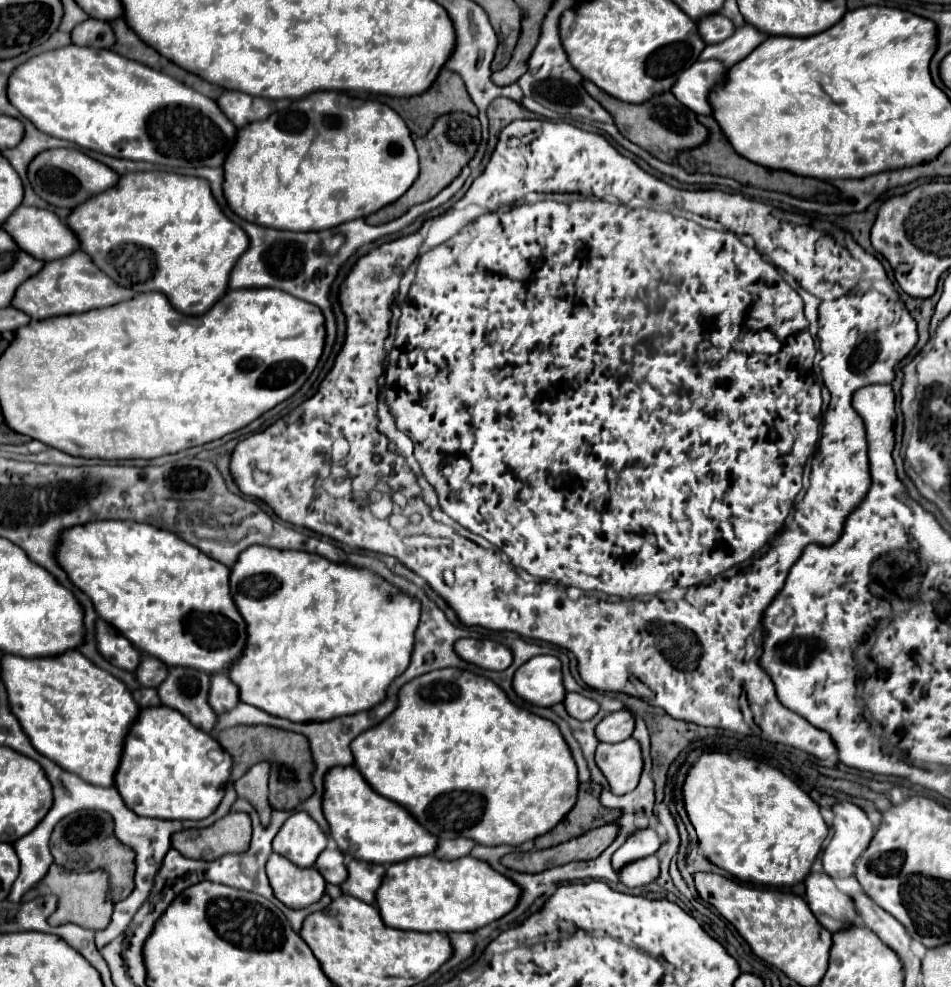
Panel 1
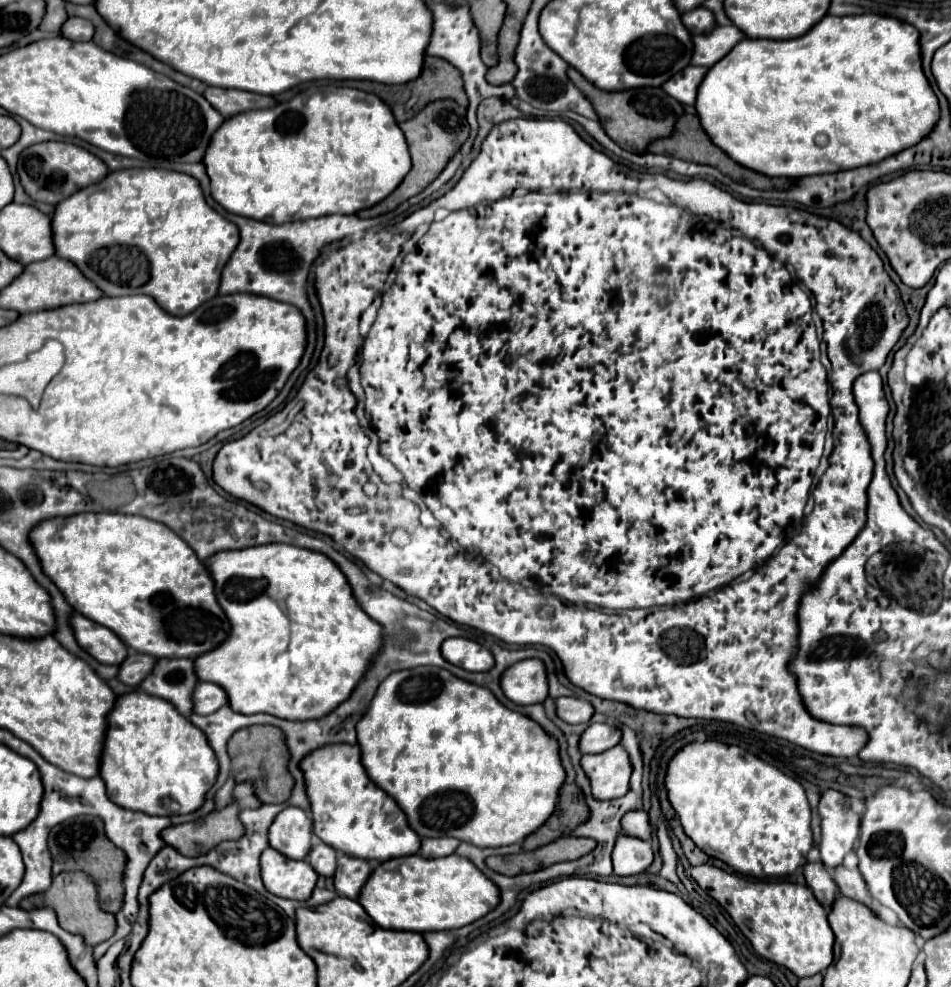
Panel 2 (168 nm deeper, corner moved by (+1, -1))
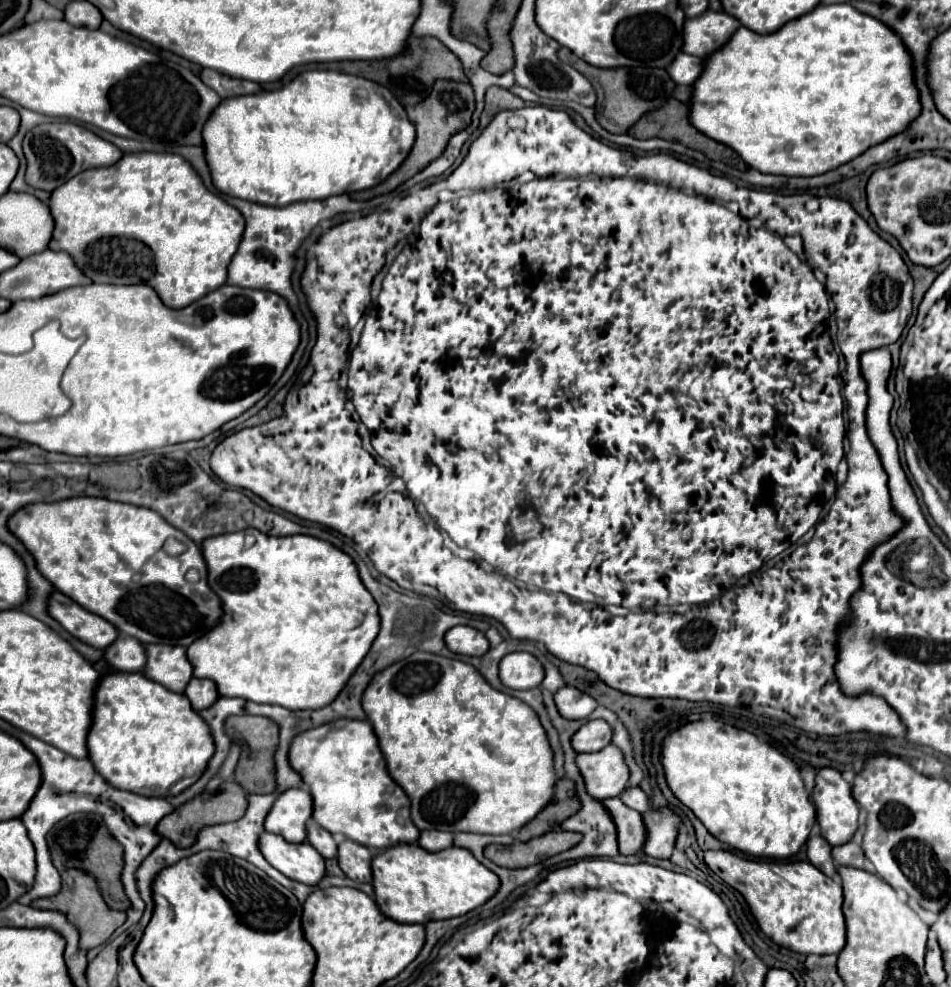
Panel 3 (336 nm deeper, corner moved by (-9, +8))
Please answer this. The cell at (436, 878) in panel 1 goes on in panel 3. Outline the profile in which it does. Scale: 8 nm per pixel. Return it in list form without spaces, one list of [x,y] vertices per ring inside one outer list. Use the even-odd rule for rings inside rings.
[[[397,844],[395,848],[385,848],[373,858],[373,888],[375,902],[379,910],[395,920],[395,922],[411,922],[411,924],[427,924],[431,920],[445,920],[453,916],[467,914],[469,910],[487,902],[499,888],[499,878],[487,870],[483,864],[471,856],[469,850],[463,848],[447,848],[439,852],[427,852],[419,844]]]

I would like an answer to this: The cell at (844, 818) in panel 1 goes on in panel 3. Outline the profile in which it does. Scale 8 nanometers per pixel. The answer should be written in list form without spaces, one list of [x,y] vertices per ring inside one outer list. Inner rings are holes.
[[[819,768],[817,776],[815,776],[815,788],[811,792],[811,798],[815,804],[815,814],[817,814],[817,822],[821,828],[821,836],[831,846],[849,842],[857,830],[857,818],[859,818],[859,806],[853,800],[851,784],[847,784],[835,768]]]

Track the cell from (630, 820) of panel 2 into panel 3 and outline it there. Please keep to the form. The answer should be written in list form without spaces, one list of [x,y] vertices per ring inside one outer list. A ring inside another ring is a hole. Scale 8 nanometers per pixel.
[[[627,786],[621,792],[619,798],[623,800],[623,804],[627,804],[629,808],[633,808],[637,812],[647,812],[649,810],[647,808],[647,796],[645,796],[645,792],[639,786]]]

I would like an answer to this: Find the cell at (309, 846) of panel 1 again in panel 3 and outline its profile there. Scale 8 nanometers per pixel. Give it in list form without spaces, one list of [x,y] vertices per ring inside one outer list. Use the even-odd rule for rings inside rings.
[[[289,788],[281,792],[265,820],[265,830],[283,836],[289,842],[305,840],[305,822],[311,818],[313,800],[307,788]]]

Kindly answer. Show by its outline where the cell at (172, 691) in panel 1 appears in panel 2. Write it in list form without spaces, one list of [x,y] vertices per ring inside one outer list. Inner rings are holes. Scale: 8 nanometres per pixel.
[[[159,659],[153,673],[139,685],[149,695],[161,697],[177,707],[183,717],[193,713],[193,689],[199,683],[193,661],[189,659]]]

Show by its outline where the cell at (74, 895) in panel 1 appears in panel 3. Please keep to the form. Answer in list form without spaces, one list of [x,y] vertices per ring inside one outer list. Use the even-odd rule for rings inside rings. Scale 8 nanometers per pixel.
[[[65,870],[61,872],[61,892],[51,896],[51,898],[41,898],[41,900],[35,900],[31,906],[33,908],[43,908],[43,910],[55,910],[55,912],[61,912],[77,930],[79,930],[79,948],[81,950],[91,950],[91,948],[97,948],[101,946],[123,922],[125,922],[125,912],[119,912],[119,910],[111,910],[99,890],[97,890],[97,884],[95,884],[95,878],[87,872],[81,872],[81,870]]]

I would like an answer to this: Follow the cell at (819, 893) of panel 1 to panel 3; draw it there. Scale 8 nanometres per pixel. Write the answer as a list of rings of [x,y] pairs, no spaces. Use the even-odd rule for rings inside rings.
[[[809,836],[807,840],[807,856],[813,866],[817,866],[827,876],[833,876],[837,872],[837,866],[831,858],[831,844],[823,840],[823,836]]]

